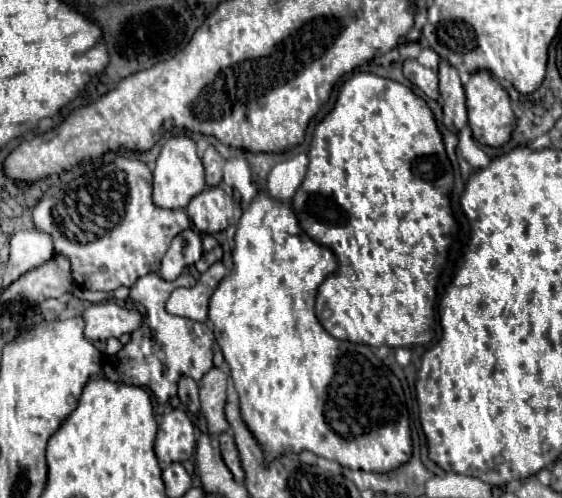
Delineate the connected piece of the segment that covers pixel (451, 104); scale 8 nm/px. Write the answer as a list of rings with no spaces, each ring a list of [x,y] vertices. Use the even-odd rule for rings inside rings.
[[[439,60],[439,92],[443,96],[443,124],[459,132],[467,124],[467,110],[465,110],[465,90],[459,80],[457,70],[447,62]]]

